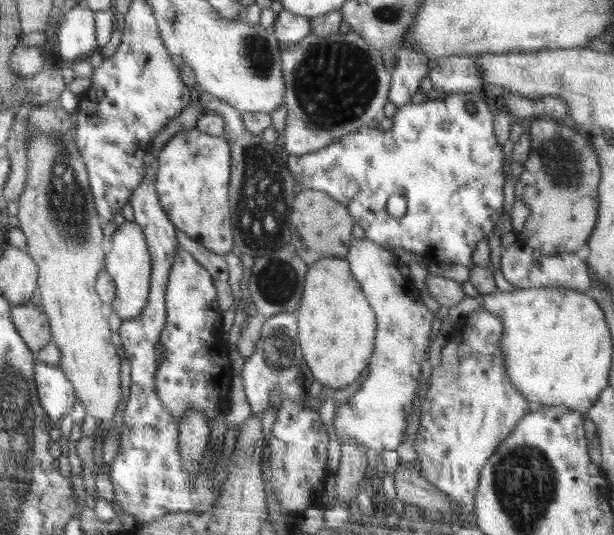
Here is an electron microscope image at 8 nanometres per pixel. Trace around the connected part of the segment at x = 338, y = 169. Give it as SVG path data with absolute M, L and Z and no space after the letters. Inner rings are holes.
M472 90L462 93L450 93L446 95L444 100L436 99L425 101L423 104L413 104L395 109L395 116L393 118L393 126L389 130L379 129L377 125L362 126L360 130L349 134L347 137L342 137L338 141L334 141L331 145L325 146L323 149L316 150L314 153L305 155L289 155L286 156L287 167L290 174L297 183L299 189L318 190L326 192L336 199L339 203L344 203L351 213L351 217L355 219L356 224L365 230L364 236L368 240L381 244L386 248L402 247L406 252L413 252L423 256L424 254L432 254L432 260L451 262L453 265L467 266L469 269L475 266L472 262L472 252L476 248L476 244L488 234L494 232L495 224L502 217L502 210L504 210L504 195L503 188L505 183L504 167L502 166L503 152L502 146L499 145L496 135L493 131L493 115L491 112L492 101L485 99L484 91ZM354 181L358 186L358 193L354 199L344 197L344 191L348 184ZM392 194L400 194L407 202L406 213L402 218L395 218L386 211L386 201Z

